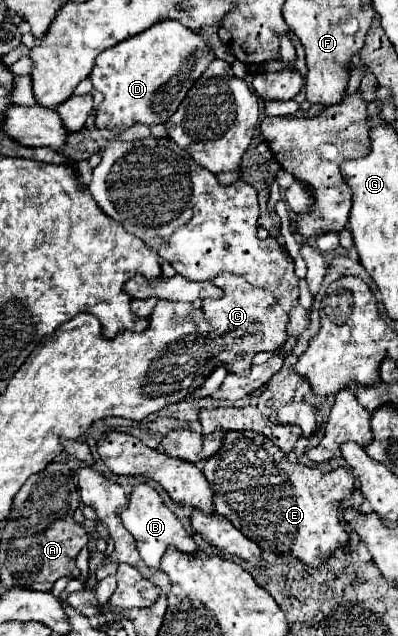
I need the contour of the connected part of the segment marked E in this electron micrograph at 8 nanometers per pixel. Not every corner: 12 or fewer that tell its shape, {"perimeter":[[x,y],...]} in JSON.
{"perimeter":[[227,432],[203,462],[215,512],[317,568],[349,544],[345,468]]}

